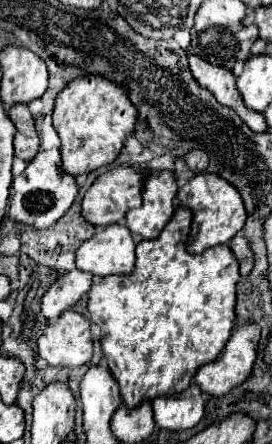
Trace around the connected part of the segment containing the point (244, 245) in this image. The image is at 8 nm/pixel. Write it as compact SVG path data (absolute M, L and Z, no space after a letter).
M238 232L238 234L230 240L228 246L230 246L230 250L234 250L234 256L236 256L238 264L240 264L240 276L246 278L248 272L252 270L252 264L254 264L254 256L252 256L252 252L250 252L248 242L246 242L246 240L242 238L242 234Z

